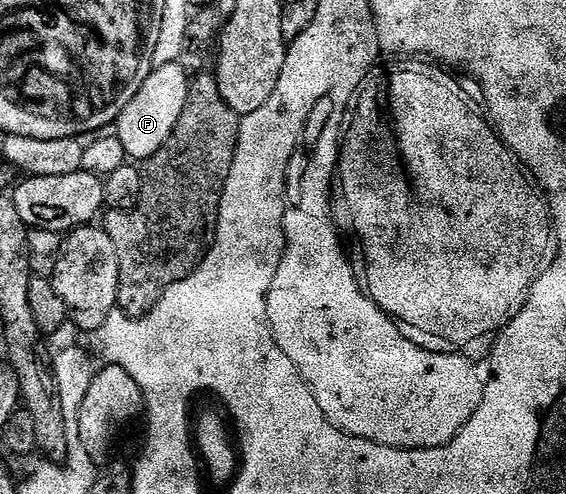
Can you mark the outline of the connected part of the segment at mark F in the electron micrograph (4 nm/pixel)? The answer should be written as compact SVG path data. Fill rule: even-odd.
M176 62L157 65L152 75L142 84L138 96L126 104L120 117L115 119L114 133L122 140L122 148L126 148L129 159L147 160L152 158L170 140L176 130L178 120L188 103L188 87L190 74L187 74Z

